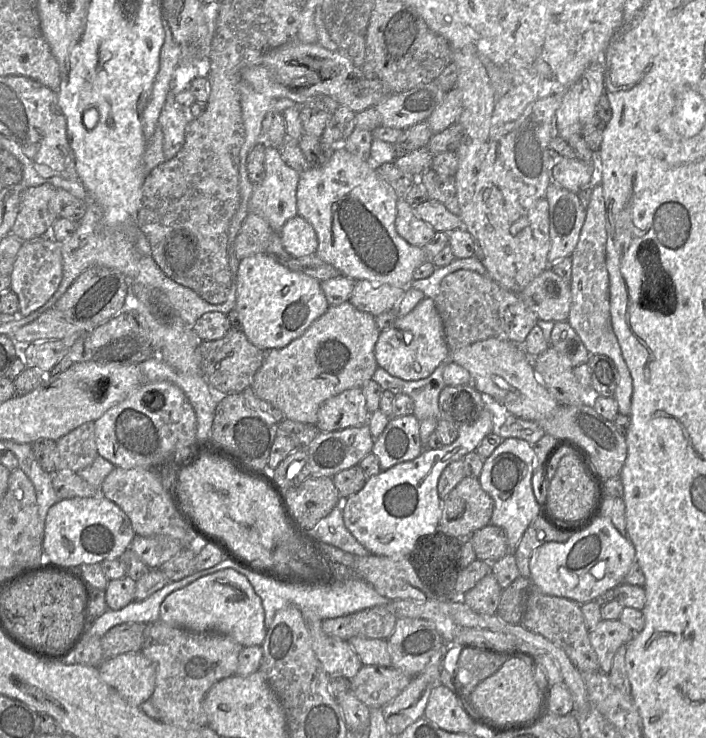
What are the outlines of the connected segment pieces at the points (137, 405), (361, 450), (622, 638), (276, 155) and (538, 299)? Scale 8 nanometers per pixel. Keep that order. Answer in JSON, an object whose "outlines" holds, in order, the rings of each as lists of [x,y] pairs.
{"outlines":[[[[168,381],[142,383],[94,424],[98,454],[115,467],[149,468],[170,473],[195,453],[196,414],[184,392]]],[[[368,425],[331,432],[319,432],[306,447],[312,476],[332,478],[335,474],[358,465],[372,452],[374,438]]],[[[619,619],[601,620],[594,629],[590,629],[590,643],[597,654],[602,672],[610,672],[617,649],[626,645],[634,634]]],[[[265,146],[264,179],[254,187],[249,201],[249,213],[265,219],[272,230],[280,233],[284,224],[298,214],[297,187],[300,174],[290,167],[282,158],[278,148]]],[[[550,267],[520,293],[525,305],[544,321],[567,321],[571,306],[570,285]]]]}

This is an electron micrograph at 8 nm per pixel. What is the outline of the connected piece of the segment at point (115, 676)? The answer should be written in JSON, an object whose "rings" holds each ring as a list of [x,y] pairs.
{"rings":[[[141,651],[106,658],[99,666],[102,679],[129,703],[139,707],[154,692],[156,664]]]}

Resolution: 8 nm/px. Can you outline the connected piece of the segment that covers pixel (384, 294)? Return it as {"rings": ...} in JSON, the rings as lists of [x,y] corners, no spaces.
{"rings":[[[369,280],[355,281],[349,302],[358,310],[373,316],[390,311],[405,293],[406,288],[375,284]]]}

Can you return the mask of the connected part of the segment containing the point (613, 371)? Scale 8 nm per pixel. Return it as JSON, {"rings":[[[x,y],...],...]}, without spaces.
{"rings":[[[590,355],[588,360],[593,389],[599,396],[614,398],[619,372],[614,361],[606,355]]]}

